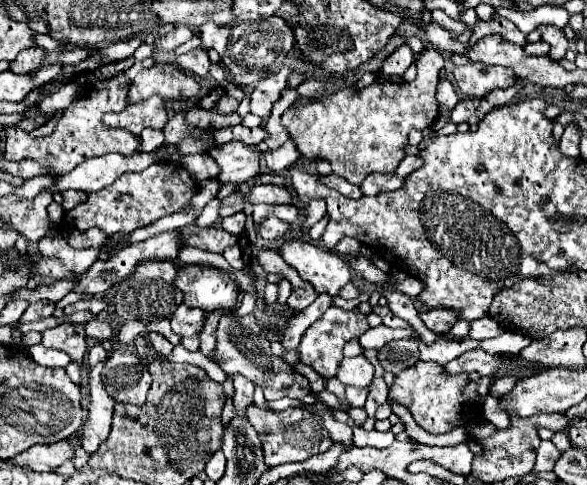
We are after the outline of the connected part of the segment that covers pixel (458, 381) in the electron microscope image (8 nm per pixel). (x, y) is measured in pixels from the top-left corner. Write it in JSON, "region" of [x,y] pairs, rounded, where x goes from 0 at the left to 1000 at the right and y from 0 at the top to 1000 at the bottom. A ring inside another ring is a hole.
{"region":[[[710,744],[704,757],[693,757],[673,777],[673,790],[663,798],[659,823],[690,835],[700,847],[710,876],[727,893],[758,893],[765,872],[772,868],[785,868],[789,876],[799,876],[806,868],[823,868],[816,856],[816,843],[806,839],[799,827],[792,827],[785,814],[785,802],[796,790],[799,790],[799,777],[792,769],[765,773],[758,757],[748,748]]]}

